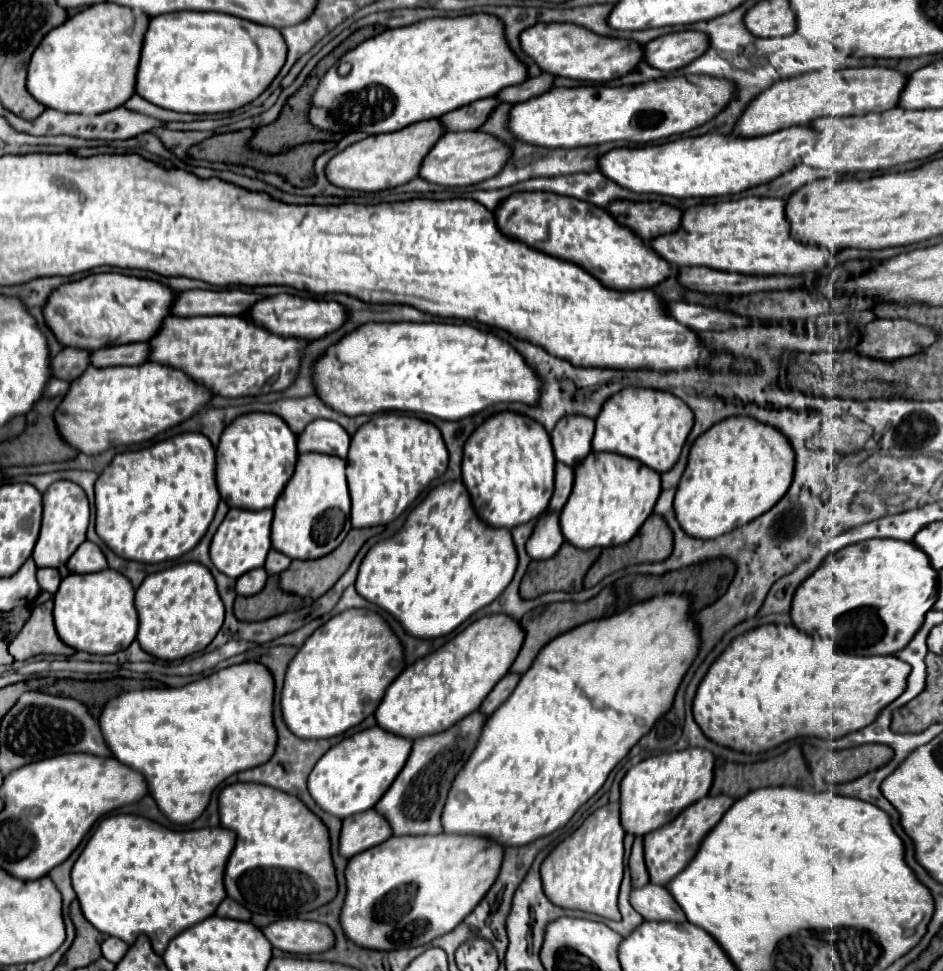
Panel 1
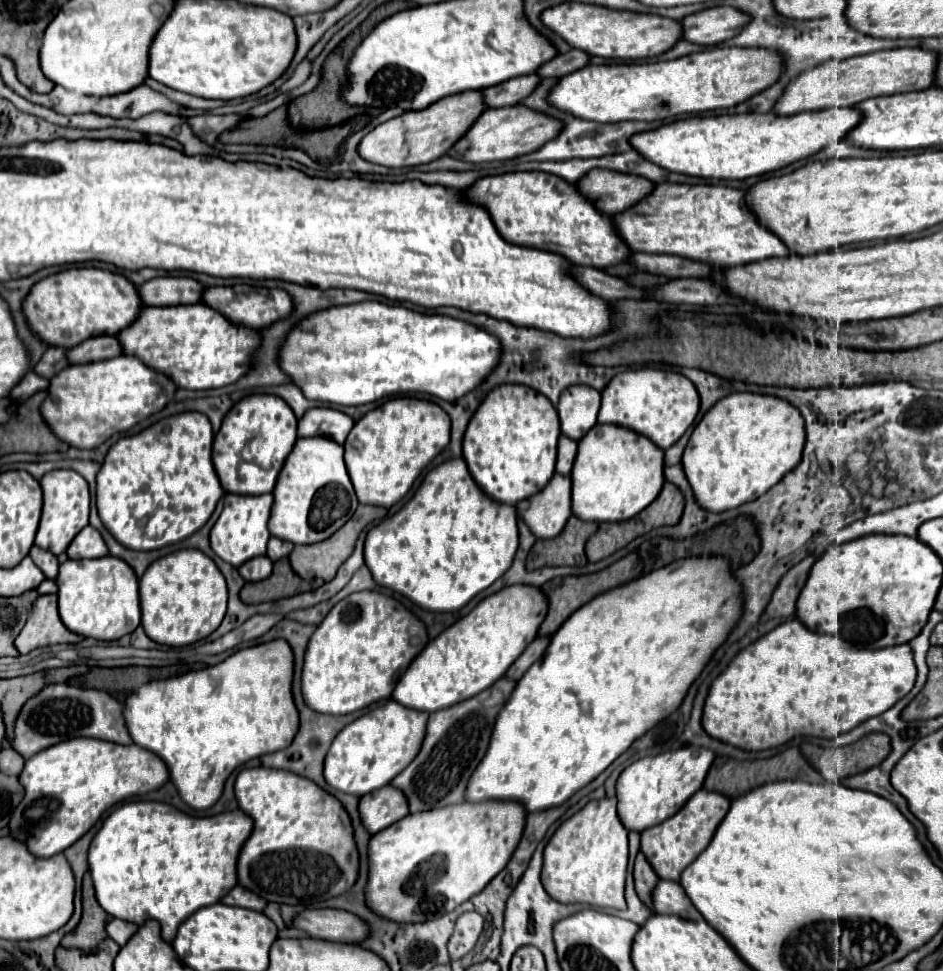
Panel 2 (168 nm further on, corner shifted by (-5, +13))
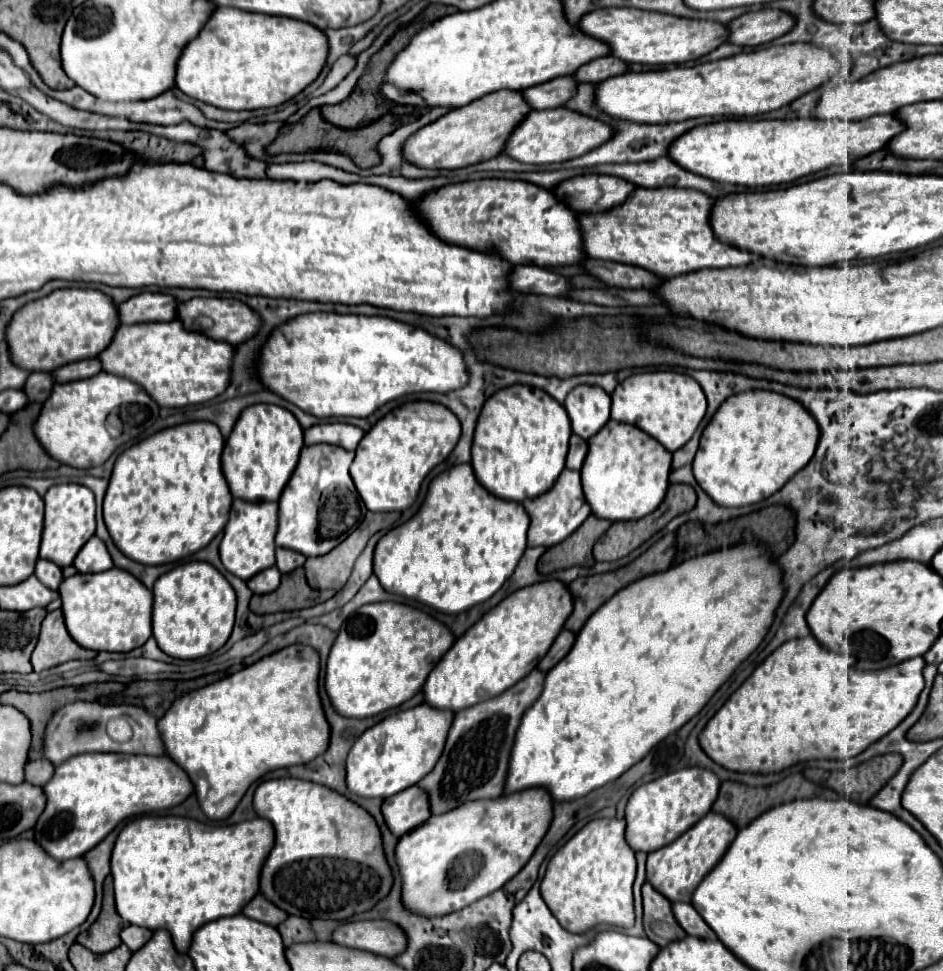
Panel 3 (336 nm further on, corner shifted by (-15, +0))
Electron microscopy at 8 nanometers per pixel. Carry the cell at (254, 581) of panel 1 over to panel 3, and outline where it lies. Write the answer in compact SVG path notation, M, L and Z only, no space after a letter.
M271 566L259 574L255 574L247 586L253 590L253 594L269 594L269 592L275 592L277 586L279 586L279 580L281 580L281 572Z

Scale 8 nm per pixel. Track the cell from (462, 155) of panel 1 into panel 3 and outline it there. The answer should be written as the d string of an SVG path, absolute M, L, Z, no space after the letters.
M553 108L553 110L531 110L521 124L511 132L511 136L505 142L505 148L501 154L523 162L523 164L553 164L553 162L565 162L573 160L577 156L583 156L583 152L589 152L591 148L597 148L607 138L611 138L611 128L599 120L587 118L583 114L571 112L567 108Z

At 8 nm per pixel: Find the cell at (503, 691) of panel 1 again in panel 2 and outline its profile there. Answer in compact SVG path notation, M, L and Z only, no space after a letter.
M537 637L537 639L519 655L519 659L509 667L509 671L505 673L505 677L519 679L537 659L541 659L541 655L545 653L549 641L551 641L551 637Z

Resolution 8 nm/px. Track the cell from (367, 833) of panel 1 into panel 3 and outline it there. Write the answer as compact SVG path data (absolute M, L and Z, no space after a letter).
M411 786L387 798L381 808L383 808L383 818L385 818L387 828L397 838L421 826L431 816L427 794L417 786Z

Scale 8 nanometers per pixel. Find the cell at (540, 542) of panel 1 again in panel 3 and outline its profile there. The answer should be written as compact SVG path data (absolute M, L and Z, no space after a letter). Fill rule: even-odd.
M563 470L563 474L559 476L559 480L555 482L555 486L551 488L551 492L535 498L535 500L527 500L527 504L523 504L529 518L531 518L531 526L529 526L529 536L527 536L527 544L529 546L555 546L559 542L563 542L567 536L571 536L583 522L585 518L591 514L589 504L583 498L583 490L581 490L581 478L579 472L571 472L571 470ZM573 502L579 502L579 508L573 510Z

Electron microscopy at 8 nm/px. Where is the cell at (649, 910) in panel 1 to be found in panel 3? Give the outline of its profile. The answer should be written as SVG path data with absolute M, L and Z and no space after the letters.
M673 902L673 914L679 922L679 926L697 938L711 938L715 940L715 932L705 924L705 920L699 916L699 912L689 902Z

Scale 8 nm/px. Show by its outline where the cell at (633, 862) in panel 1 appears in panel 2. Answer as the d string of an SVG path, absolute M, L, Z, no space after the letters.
M639 853L635 859L635 891L639 895L639 899L651 909L653 913L653 901L651 901L651 893L659 881L659 877L655 875L655 871L651 869L651 865L645 861L645 855Z

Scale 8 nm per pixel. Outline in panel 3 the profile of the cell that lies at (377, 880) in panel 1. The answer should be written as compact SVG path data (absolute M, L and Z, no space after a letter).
M539 788L495 800L475 800L451 812L431 816L425 824L401 836L395 846L395 860L401 874L403 906L417 916L447 916L449 912L463 910L473 902L481 900L483 896L493 894L495 890L503 888L527 864L537 844L545 836L551 818L551 798Z

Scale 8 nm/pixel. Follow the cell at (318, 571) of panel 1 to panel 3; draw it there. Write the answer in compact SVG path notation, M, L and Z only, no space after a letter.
M367 512L365 518L363 518L363 522L359 524L359 528L357 528L347 540L343 540L343 544L339 544L339 548L331 550L327 556L307 558L307 562L305 562L305 574L307 574L309 586L315 588L315 590L327 590L327 588L341 590L341 588L345 586L345 582L349 580L351 570L353 570L353 564L355 564L355 560L359 558L359 554L363 552L363 548L367 546L369 538L371 538L375 532L383 530L385 526L395 524L395 522L399 520L399 516L401 516L399 512L391 512L391 514L373 514L373 512Z

